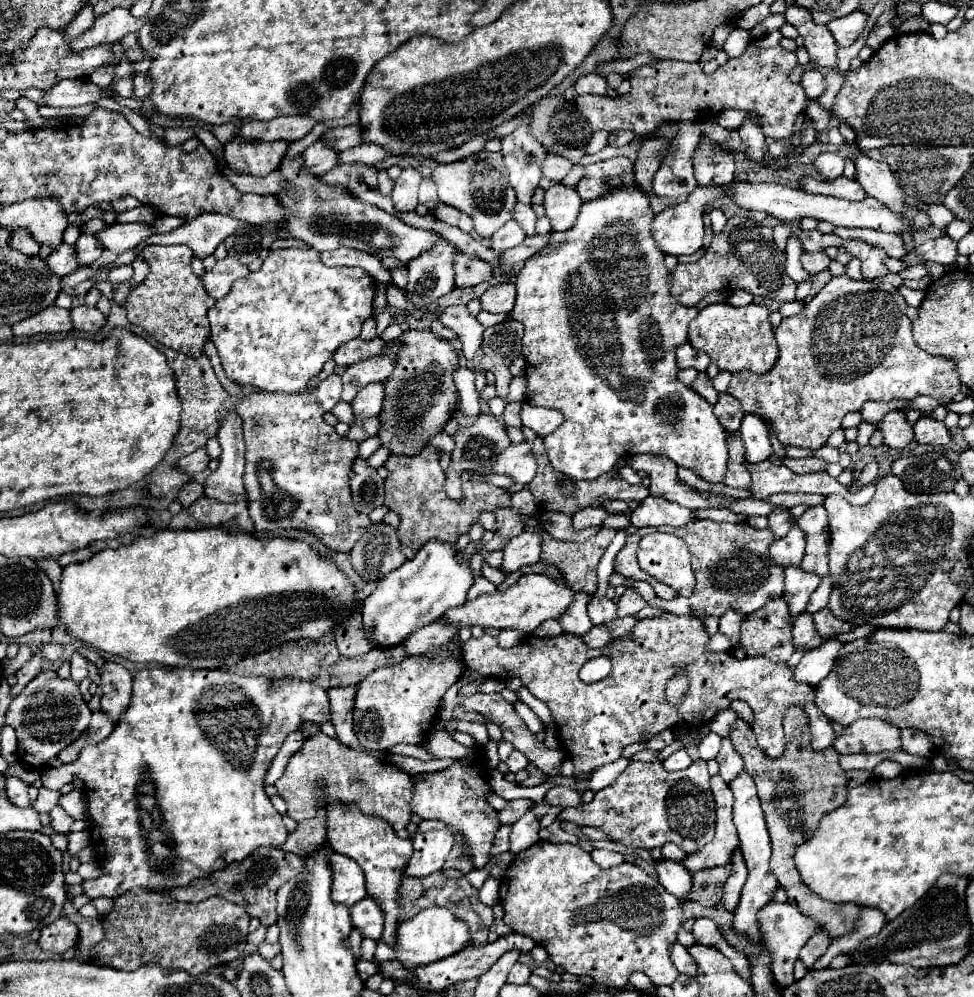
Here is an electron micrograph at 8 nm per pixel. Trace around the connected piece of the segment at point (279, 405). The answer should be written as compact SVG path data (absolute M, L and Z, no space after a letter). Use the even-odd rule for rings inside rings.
M330 375L314 389L310 395L268 395L262 391L250 393L240 401L238 413L244 419L244 441L246 441L246 473L244 485L248 493L250 519L256 531L276 531L276 529L298 529L316 535L332 551L350 551L356 541L372 525L368 515L360 515L352 507L352 495L348 487L348 473L358 457L358 443L340 437L332 425L328 425L322 415L328 413L340 401L342 381L340 375ZM266 481L272 483L272 491L266 491Z

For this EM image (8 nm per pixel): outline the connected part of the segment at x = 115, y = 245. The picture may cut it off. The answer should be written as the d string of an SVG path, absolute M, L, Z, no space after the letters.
M130 223L130 225L110 225L96 233L96 239L102 243L104 249L120 255L128 249L134 249L138 243L142 243L146 237L150 237L152 223Z

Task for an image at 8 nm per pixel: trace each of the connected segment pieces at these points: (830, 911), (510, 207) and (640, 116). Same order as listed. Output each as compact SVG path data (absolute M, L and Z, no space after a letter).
M804 709L786 711L784 731L786 731L788 745L786 745L786 753L780 759L768 759L768 755L760 751L750 725L740 719L734 723L734 729L728 733L728 737L734 749L742 755L744 769L750 773L750 777L754 779L758 787L758 797L762 801L762 809L764 809L764 817L766 817L766 825L768 825L770 841L772 841L770 867L780 887L786 891L788 903L792 903L804 915L812 917L818 925L822 925L824 931L832 939L838 939L854 931L862 909L854 903L828 903L812 895L812 891L804 887L804 881L800 879L800 873L796 871L794 853L802 841L814 835L814 831L820 825L820 819L846 801L846 793L848 793L846 775L838 763L840 755L836 755L832 747L824 751L810 749L810 727L808 727L808 715L804 715Z
M482 151L464 161L438 165L432 173L432 181L436 183L438 195L446 205L452 205L472 217L474 231L480 237L490 237L498 227L512 219L516 195L508 185L508 171L502 163L500 153Z
M780 31L752 39L742 57L728 59L714 75L706 75L700 63L656 61L630 73L632 91L620 97L578 95L576 105L592 131L626 129L634 135L648 135L668 121L708 121L724 109L752 111L762 121L762 131L770 139L786 139L794 133L794 121L804 111L806 99L800 85L790 81L792 69L798 65L794 51L780 47Z

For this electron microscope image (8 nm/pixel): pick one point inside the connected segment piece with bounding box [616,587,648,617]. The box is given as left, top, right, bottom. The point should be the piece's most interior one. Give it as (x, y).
(630, 603)

